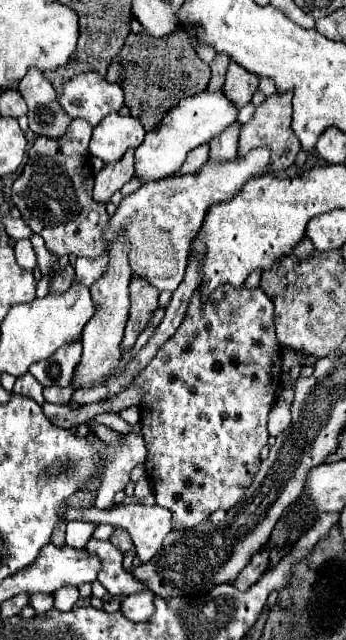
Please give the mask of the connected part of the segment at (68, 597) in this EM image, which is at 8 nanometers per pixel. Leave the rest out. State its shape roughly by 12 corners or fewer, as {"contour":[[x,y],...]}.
{"contour":[[64,586],[54,594],[54,608],[70,610],[78,588]]}

